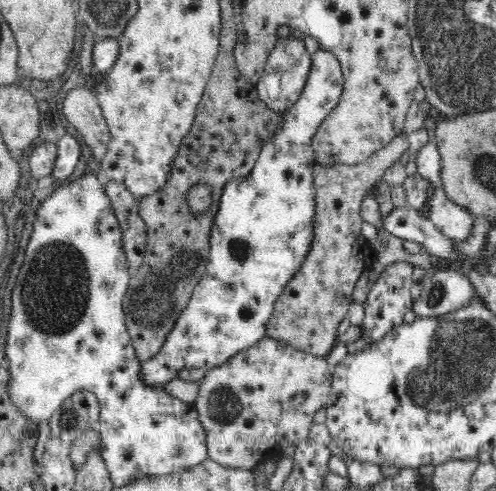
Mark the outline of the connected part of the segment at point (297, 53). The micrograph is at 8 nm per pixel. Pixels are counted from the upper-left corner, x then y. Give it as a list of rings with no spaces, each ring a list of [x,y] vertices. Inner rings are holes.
[[[296,34],[280,40],[275,47],[266,60],[260,81],[255,87],[260,98],[269,108],[282,115],[286,114],[286,110],[290,110],[296,104],[296,100],[300,98],[300,94],[304,90],[306,78],[310,74],[311,55],[306,50],[303,37]]]

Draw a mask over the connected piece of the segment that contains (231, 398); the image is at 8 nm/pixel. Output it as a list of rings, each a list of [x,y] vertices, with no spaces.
[[[264,337],[219,367],[209,370],[199,382],[194,408],[206,432],[207,453],[211,461],[230,469],[253,470],[260,462],[277,456],[282,448],[296,447],[306,440],[313,416],[325,407],[331,394],[333,374],[326,359]]]

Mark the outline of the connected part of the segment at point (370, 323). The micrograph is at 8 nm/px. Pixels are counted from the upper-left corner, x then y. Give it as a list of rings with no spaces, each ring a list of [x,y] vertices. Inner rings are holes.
[[[406,262],[390,264],[372,283],[367,299],[363,303],[365,317],[360,326],[361,336],[366,343],[379,341],[386,333],[403,323],[404,314],[413,308],[413,301],[410,295],[413,283],[412,264],[406,264]]]

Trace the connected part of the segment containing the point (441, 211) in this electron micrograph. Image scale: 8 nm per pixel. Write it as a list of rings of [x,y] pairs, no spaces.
[[[437,186],[430,198],[429,219],[446,238],[457,242],[466,240],[472,232],[472,226],[479,223],[468,209],[448,200],[442,186]]]

